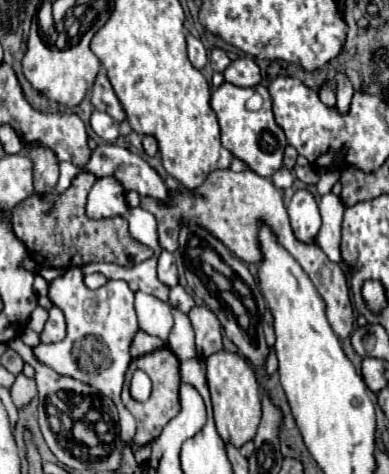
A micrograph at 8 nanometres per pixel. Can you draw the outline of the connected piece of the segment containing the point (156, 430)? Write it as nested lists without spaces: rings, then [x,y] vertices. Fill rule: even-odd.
[[[163,346],[163,348],[155,350],[155,352],[149,352],[149,354],[145,354],[145,356],[135,358],[133,364],[131,364],[131,372],[127,374],[125,388],[123,388],[123,398],[121,398],[121,400],[123,400],[125,408],[127,408],[127,410],[135,416],[135,420],[137,420],[137,434],[135,434],[135,438],[133,438],[133,444],[135,444],[137,448],[141,448],[141,446],[153,442],[153,440],[161,434],[163,426],[165,426],[173,416],[177,416],[177,410],[181,410],[181,406],[179,406],[179,360],[177,360],[177,356],[175,356],[167,346]],[[135,368],[147,372],[149,378],[151,378],[151,382],[153,382],[153,392],[151,392],[151,398],[149,398],[147,402],[137,402],[137,400],[133,400],[133,398],[129,396],[129,378],[131,378],[131,372],[133,372]]]

